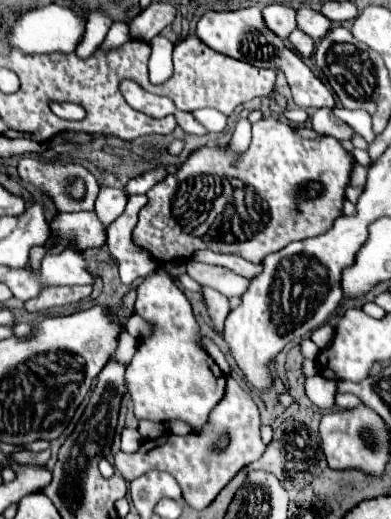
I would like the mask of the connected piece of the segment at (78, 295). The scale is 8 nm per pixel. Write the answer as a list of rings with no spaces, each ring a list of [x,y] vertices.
[[[72,286],[72,288],[44,288],[40,292],[40,296],[26,300],[26,310],[28,312],[38,312],[38,310],[46,310],[46,308],[54,308],[54,306],[64,306],[70,302],[78,302],[82,298],[86,298],[92,292],[92,286]]]

